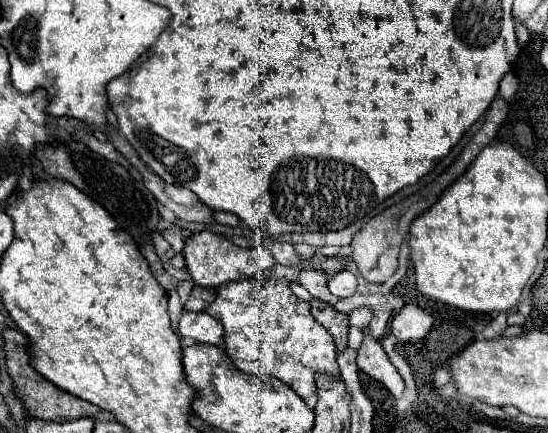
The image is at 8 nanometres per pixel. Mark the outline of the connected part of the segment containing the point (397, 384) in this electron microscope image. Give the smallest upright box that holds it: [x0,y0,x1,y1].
[356,333,404,397]

